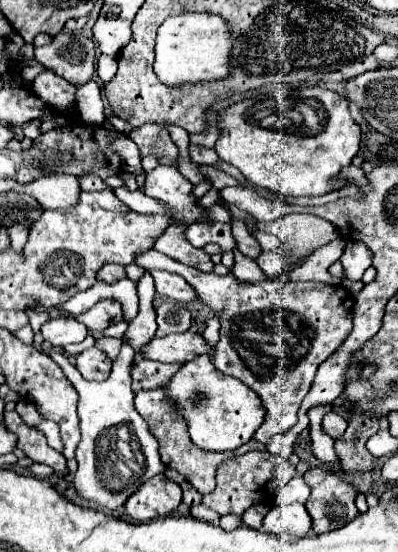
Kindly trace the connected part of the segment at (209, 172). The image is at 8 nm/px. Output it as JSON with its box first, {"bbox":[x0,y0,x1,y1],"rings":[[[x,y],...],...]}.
{"bbox":[199,165,239,189],"rings":[[[199,165],[199,169],[201,169],[203,175],[207,175],[213,181],[215,189],[223,189],[225,185],[239,185],[239,181],[235,181],[231,175],[227,175],[221,169],[213,169],[213,167],[207,167],[207,165]]]}

